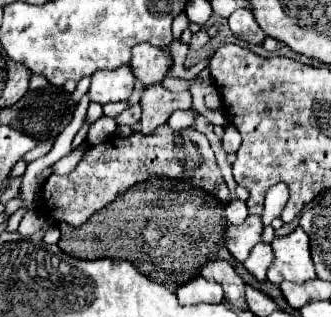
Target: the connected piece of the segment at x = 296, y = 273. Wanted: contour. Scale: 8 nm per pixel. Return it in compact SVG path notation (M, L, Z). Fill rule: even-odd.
M295 228L287 236L275 236L271 242L275 260L267 272L271 284L279 286L283 280L307 282L315 278L315 266L309 254L309 236L303 228Z

